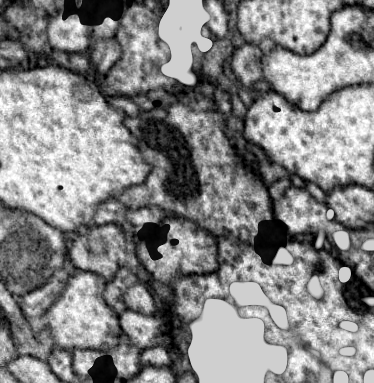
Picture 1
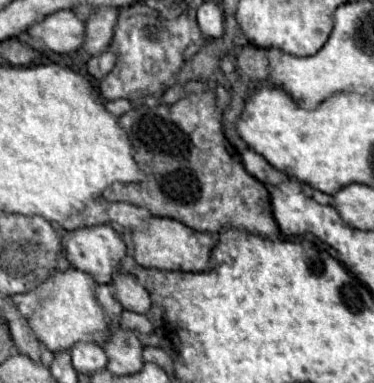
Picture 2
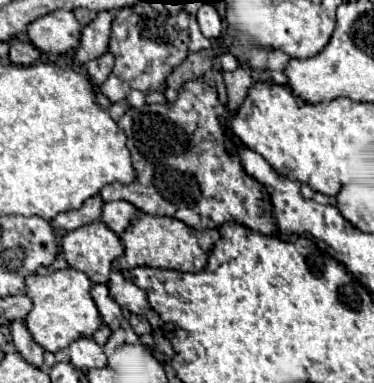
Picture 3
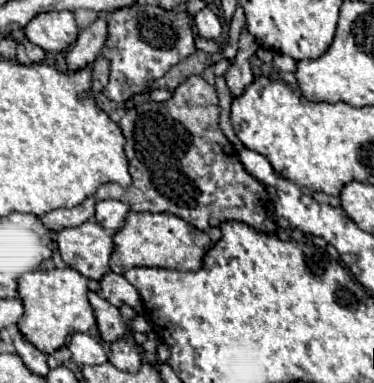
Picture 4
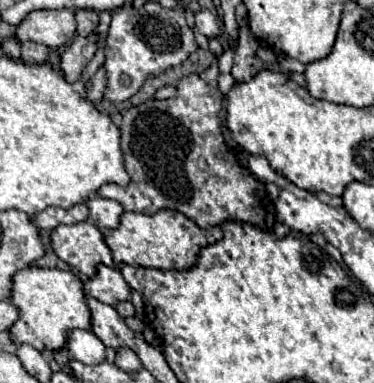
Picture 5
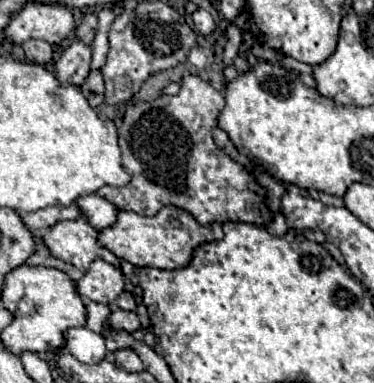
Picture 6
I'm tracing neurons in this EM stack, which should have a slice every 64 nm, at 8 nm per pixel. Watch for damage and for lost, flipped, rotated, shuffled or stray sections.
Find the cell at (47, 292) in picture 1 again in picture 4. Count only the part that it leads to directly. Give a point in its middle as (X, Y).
(7, 313)

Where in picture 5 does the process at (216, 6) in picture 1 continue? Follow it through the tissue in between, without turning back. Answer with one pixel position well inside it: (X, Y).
(206, 23)

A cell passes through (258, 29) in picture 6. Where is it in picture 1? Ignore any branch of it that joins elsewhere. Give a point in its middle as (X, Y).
(298, 18)

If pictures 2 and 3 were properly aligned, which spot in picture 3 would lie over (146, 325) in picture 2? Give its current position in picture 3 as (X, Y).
(146, 325)

